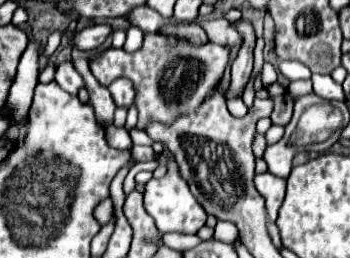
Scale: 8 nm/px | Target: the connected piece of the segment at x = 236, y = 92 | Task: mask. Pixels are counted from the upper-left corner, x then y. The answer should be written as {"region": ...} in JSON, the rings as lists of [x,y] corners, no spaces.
{"region":[[[240,19],[236,29],[244,35],[244,45],[240,47],[238,59],[234,59],[234,63],[232,63],[232,81],[230,81],[230,87],[224,95],[226,101],[242,97],[244,87],[246,87],[246,83],[250,79],[250,73],[252,73],[252,51],[254,51],[254,43],[256,43],[254,29],[246,19]]]}

